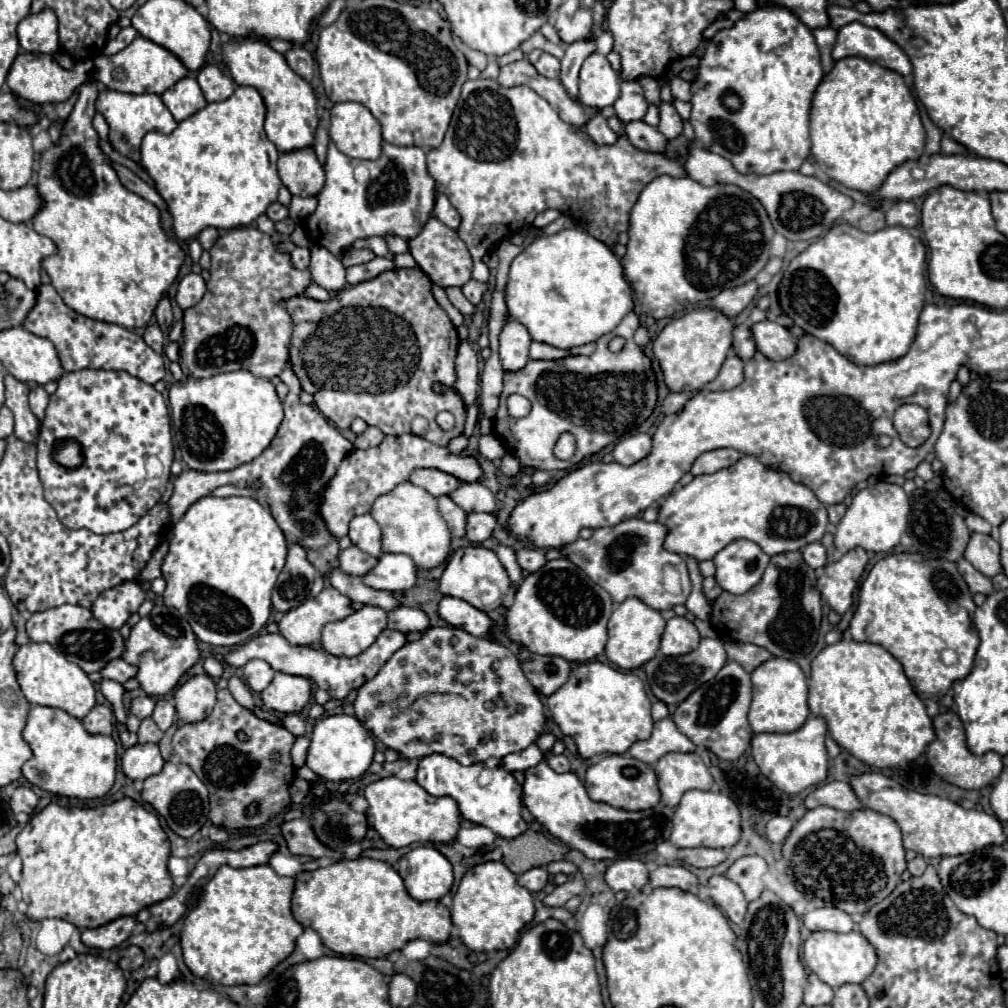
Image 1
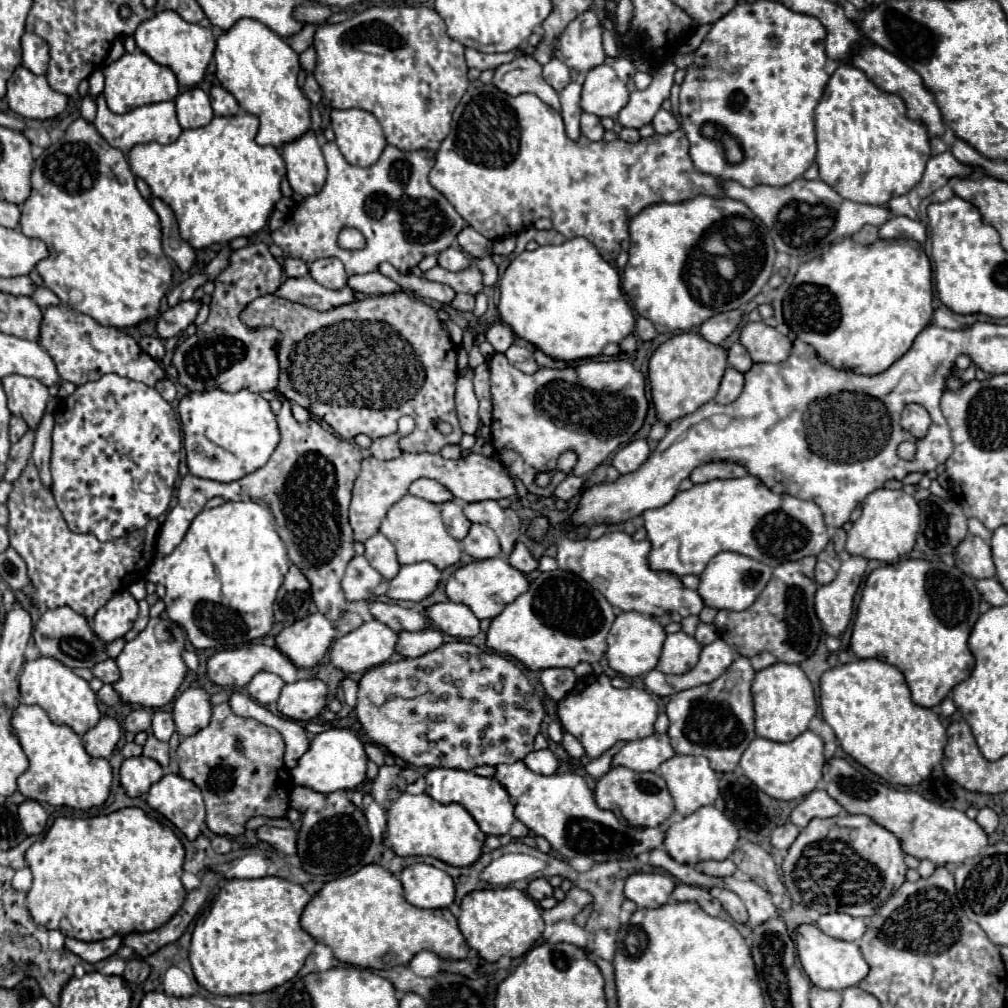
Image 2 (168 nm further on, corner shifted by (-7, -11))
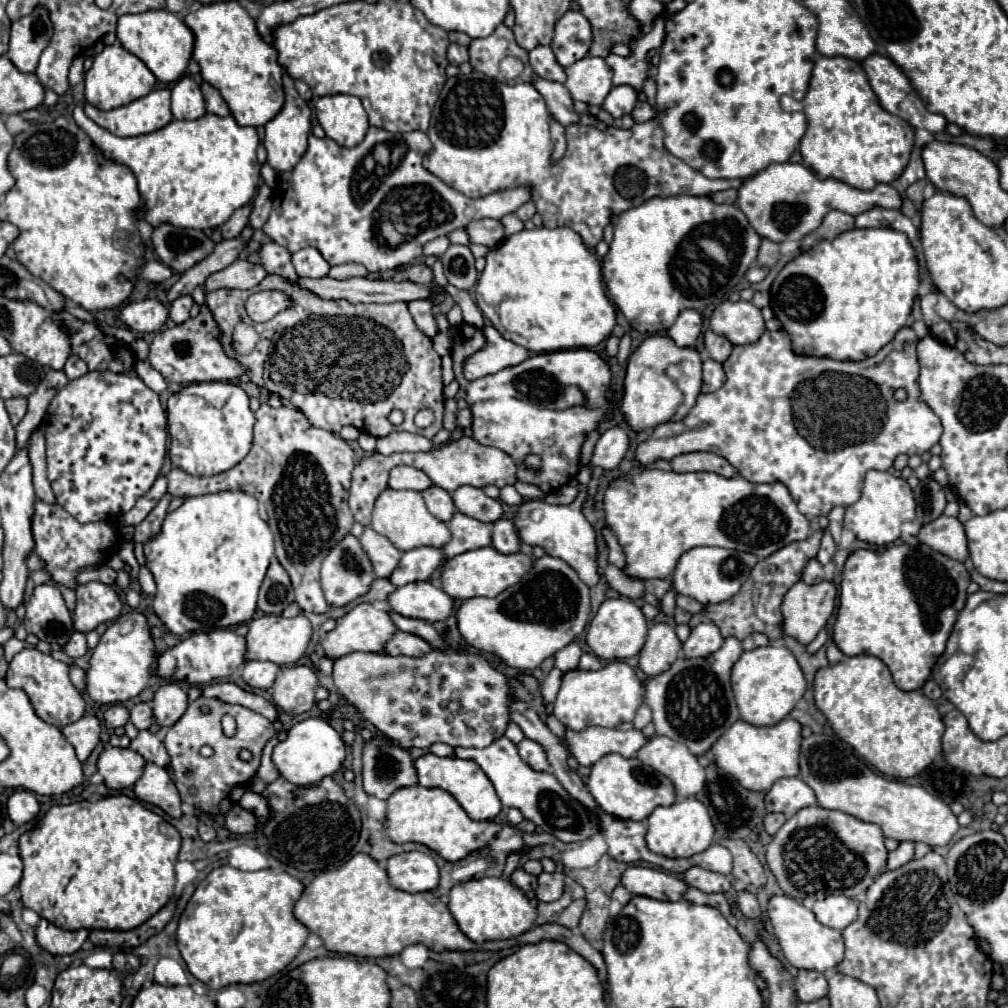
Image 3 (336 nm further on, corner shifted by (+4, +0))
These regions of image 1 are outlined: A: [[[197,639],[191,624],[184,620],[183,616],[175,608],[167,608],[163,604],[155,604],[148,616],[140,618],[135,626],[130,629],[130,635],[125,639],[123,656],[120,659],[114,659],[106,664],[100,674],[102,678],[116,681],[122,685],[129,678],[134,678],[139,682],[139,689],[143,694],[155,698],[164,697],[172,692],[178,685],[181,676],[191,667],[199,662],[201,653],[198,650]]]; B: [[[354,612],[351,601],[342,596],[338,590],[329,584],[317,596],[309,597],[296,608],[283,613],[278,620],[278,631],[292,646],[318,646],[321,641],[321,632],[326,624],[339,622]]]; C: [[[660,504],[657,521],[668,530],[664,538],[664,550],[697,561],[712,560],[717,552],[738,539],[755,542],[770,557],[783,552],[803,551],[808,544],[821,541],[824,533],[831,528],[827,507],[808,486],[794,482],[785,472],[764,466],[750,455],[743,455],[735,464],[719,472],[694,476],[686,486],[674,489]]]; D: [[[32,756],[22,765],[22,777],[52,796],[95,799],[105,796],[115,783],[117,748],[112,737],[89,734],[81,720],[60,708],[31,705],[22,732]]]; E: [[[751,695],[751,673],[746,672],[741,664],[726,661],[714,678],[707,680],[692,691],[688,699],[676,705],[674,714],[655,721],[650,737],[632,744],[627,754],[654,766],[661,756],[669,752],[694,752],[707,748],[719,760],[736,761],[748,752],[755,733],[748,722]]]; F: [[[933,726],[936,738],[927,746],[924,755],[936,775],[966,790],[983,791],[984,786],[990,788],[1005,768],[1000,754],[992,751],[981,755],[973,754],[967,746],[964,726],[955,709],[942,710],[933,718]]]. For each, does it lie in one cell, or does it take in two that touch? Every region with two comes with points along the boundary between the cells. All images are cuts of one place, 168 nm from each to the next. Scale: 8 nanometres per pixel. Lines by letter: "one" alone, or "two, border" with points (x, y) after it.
A: two, border (120, 657), (136, 669), (134, 677)
B: one
C: one
D: one
E: two, border (669, 718), (682, 732), (698, 748)
F: one

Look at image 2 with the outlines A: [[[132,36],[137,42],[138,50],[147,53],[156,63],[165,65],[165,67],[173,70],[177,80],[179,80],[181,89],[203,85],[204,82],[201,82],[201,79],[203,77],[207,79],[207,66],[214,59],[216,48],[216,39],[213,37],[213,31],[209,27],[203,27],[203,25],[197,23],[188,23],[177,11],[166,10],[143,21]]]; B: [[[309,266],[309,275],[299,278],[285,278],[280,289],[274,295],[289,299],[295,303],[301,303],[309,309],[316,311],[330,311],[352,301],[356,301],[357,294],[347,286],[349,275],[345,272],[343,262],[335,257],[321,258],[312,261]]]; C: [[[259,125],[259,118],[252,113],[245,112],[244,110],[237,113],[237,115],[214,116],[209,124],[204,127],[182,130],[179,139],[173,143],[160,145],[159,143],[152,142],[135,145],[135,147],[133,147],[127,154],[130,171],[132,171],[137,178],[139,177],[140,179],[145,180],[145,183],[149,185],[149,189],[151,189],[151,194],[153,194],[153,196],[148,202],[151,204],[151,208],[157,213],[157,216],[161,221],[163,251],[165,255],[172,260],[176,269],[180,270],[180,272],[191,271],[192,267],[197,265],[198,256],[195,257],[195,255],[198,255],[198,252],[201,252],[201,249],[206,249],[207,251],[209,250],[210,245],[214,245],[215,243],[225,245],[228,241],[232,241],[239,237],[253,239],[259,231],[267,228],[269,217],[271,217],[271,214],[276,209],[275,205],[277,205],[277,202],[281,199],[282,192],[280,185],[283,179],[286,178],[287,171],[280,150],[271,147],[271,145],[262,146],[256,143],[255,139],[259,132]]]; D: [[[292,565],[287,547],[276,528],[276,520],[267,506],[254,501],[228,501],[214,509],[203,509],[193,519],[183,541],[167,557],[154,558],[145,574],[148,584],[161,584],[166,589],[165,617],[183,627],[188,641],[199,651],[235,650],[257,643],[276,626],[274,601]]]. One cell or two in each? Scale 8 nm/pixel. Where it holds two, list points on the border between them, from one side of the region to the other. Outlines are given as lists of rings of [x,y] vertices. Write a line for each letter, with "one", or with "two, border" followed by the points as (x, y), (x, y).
A: one
B: two, border (309, 274), (316, 282), (332, 290), (346, 286)
C: two, border (153, 196), (158, 196), (172, 210), (178, 226), (178, 235), (198, 251)
D: one

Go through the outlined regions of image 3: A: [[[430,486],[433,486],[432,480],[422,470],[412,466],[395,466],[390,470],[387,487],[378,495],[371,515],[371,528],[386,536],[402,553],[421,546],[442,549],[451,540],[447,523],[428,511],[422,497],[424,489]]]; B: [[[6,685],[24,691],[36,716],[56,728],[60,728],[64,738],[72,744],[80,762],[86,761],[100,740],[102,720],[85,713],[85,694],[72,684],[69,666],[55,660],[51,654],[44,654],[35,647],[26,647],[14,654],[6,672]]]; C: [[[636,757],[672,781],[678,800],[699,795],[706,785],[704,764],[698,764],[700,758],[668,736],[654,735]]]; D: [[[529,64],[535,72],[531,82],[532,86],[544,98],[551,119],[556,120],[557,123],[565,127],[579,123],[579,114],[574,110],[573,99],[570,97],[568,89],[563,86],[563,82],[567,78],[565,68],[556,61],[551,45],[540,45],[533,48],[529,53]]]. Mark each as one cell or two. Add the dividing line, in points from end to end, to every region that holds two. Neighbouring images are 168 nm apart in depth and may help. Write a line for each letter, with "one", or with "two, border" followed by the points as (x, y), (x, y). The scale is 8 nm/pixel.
A: two, border (387, 487), (393, 489), (414, 489), (421, 492)
B: two, border (85, 714), (72, 721), (60, 728)
C: one
D: two, border (535, 75), (549, 79), (562, 83)

